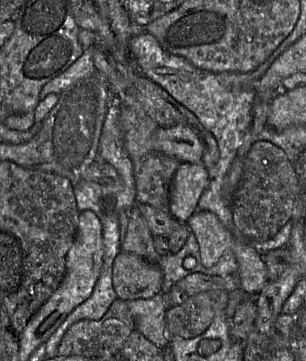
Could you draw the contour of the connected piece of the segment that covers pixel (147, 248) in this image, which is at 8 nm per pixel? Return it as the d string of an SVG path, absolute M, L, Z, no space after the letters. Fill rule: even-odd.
M138 206L127 211L129 222L126 236L121 242L124 252L135 254L151 263L158 263L159 253L154 247L154 235L151 233Z

